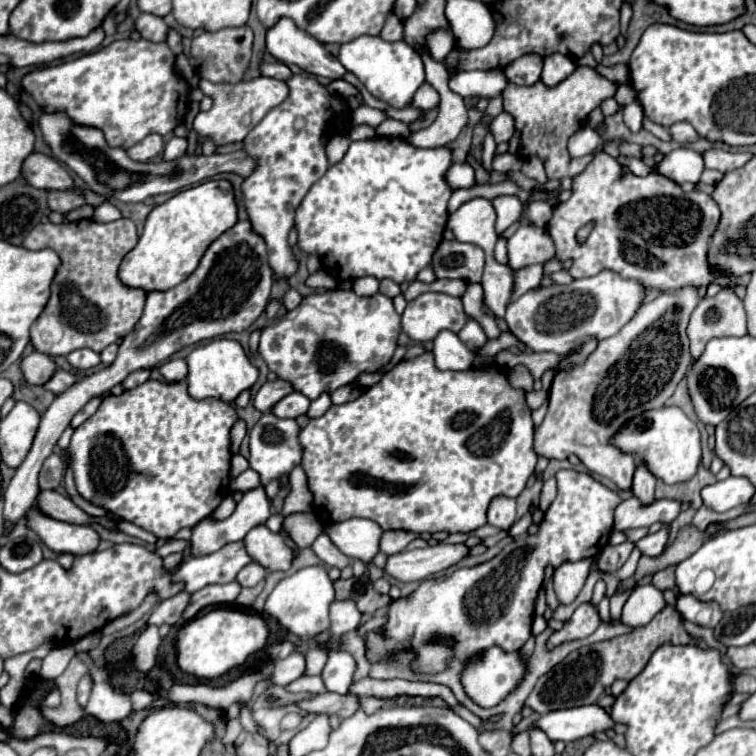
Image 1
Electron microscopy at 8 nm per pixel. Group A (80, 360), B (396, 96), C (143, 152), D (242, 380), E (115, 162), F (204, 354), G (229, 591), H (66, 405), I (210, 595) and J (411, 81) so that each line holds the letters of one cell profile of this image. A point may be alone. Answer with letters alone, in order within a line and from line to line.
A
B J
C
D F
E
G I
H

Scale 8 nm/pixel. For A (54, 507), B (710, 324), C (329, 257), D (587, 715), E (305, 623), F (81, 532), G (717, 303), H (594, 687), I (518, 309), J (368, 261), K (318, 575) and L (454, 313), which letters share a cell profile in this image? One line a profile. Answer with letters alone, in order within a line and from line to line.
A
B G
C J
D
E K
F
H
I
L

